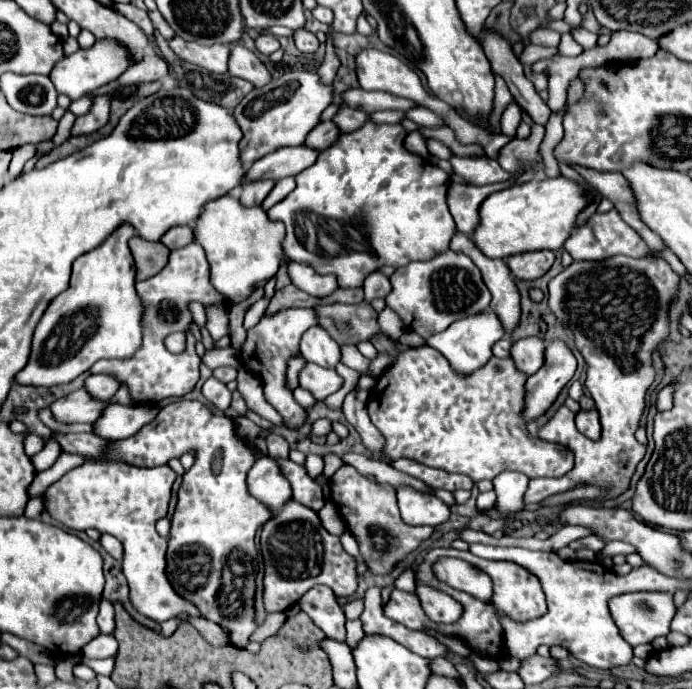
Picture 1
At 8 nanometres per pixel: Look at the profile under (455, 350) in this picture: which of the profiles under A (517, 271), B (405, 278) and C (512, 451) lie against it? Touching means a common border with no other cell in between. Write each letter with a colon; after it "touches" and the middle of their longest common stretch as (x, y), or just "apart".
A: apart
B: touches (456, 321)
C: touches (451, 366)

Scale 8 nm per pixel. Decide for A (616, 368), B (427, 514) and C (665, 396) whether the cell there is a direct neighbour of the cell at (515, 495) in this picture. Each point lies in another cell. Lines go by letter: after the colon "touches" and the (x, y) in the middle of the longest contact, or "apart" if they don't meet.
A: touches (525, 491)
B: apart
C: apart

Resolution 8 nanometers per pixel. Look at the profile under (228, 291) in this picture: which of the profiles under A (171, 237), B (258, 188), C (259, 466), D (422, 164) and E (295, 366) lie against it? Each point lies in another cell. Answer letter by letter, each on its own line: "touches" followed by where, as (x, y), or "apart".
A: touches (192, 232)
B: touches (244, 205)
C: apart
D: touches (284, 230)
E: apart

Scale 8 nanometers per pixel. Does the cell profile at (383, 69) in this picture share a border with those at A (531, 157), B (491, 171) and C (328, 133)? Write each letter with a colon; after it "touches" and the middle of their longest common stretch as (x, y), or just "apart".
A: touches (503, 147)
B: touches (490, 157)
C: apart

